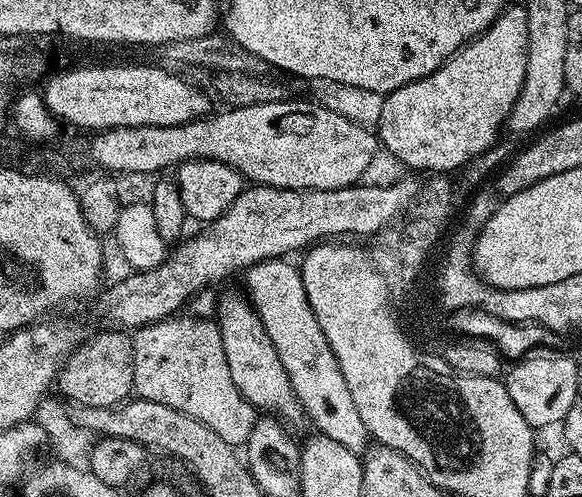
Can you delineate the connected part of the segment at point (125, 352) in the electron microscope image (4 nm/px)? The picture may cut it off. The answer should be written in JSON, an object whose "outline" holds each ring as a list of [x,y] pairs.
{"outline":[[[106,330],[88,335],[84,344],[80,344],[59,371],[57,388],[60,388],[71,404],[113,408],[124,403],[132,395],[133,354],[132,337],[123,330]]]}

